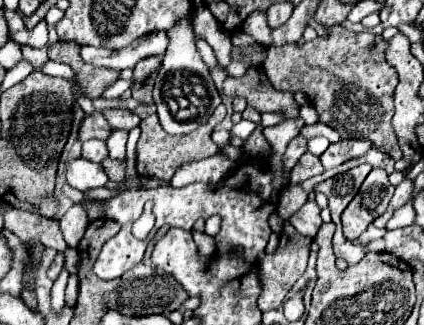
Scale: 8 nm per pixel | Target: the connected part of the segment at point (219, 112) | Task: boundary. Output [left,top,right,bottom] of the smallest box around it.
[136,104,226,182]

